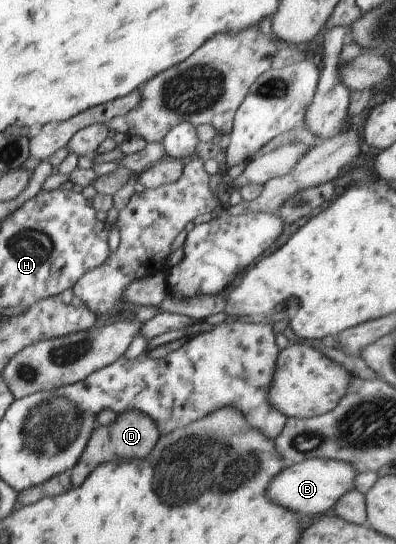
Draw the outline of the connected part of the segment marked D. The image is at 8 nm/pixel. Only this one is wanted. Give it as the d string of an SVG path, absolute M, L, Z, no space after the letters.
M137 409L118 413L116 420L109 425L96 424L81 457L71 468L72 487L79 487L99 464L110 462L113 458L146 458L160 436L160 429L153 419Z

